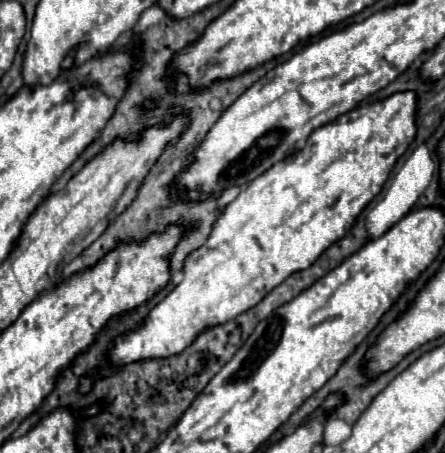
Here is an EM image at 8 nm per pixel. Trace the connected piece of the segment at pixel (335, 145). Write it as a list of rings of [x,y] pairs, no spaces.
[[[414,90],[394,92],[382,100],[358,106],[334,122],[320,126],[308,138],[306,146],[274,164],[232,200],[216,220],[208,242],[192,252],[184,264],[184,280],[150,312],[140,328],[116,340],[112,350],[114,364],[128,364],[146,358],[166,358],[180,354],[202,330],[228,322],[254,308],[268,292],[280,286],[290,274],[306,270],[314,260],[340,238],[348,236],[360,212],[378,196],[388,180],[396,158],[416,140],[418,94]]]

